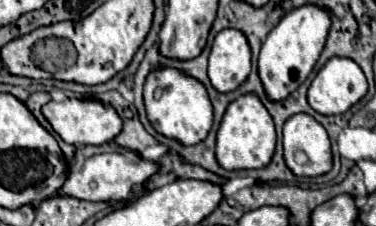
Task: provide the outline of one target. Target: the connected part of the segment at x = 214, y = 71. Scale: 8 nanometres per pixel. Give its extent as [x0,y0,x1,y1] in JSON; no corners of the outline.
[208,28,250,92]

